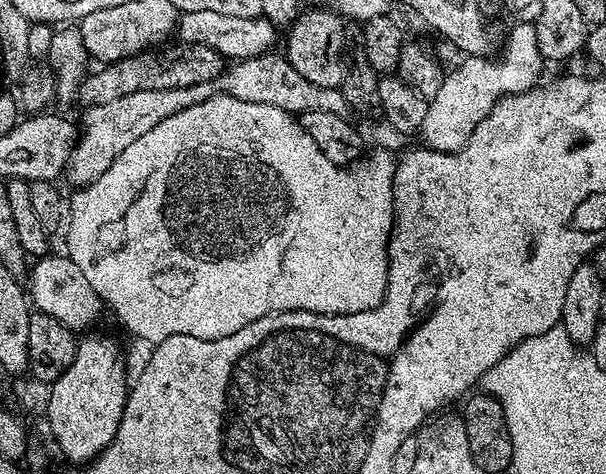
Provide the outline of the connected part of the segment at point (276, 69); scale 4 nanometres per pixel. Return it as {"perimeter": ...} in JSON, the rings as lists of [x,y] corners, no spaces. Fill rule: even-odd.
{"perimeter":[[[266,53],[250,59],[239,59],[230,62],[225,71],[211,81],[203,81],[199,85],[187,85],[179,89],[147,89],[139,93],[127,93],[127,97],[115,97],[115,101],[107,101],[103,105],[85,107],[85,116],[79,120],[77,143],[73,147],[67,168],[67,178],[74,188],[86,187],[99,177],[108,175],[114,170],[113,162],[123,149],[127,149],[134,141],[139,141],[143,133],[151,133],[159,121],[167,117],[175,117],[175,113],[183,113],[191,105],[207,101],[216,95],[230,95],[239,101],[251,101],[259,105],[275,105],[275,109],[283,109],[290,113],[323,109],[323,113],[335,113],[348,116],[350,114],[347,101],[340,89],[320,87],[302,77],[284,54]]]}

